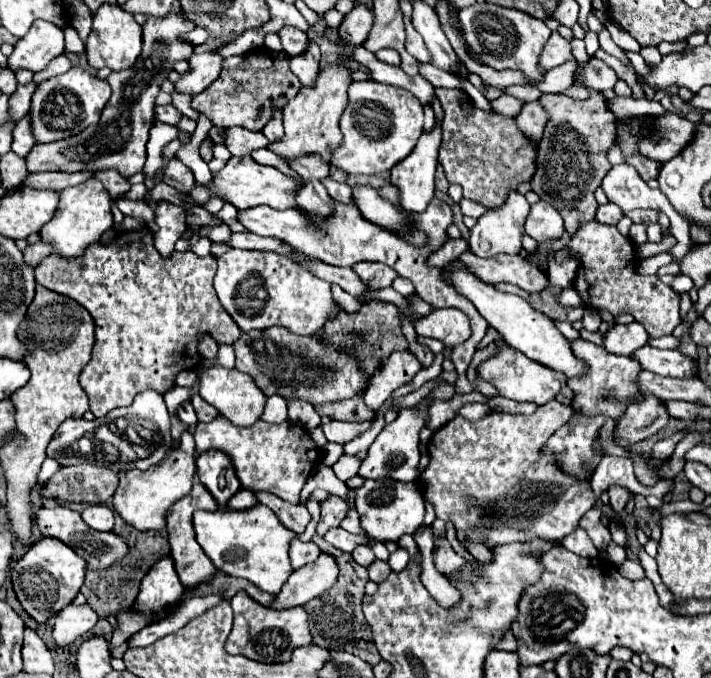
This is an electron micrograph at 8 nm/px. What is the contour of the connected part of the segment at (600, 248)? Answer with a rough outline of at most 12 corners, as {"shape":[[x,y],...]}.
{"shape":[[581,224],[573,288],[593,310],[631,314],[653,338],[679,324],[679,296],[635,274],[629,238]]}

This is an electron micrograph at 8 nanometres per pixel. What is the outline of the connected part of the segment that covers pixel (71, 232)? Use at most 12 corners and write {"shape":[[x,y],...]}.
{"shape":[[89,178],[65,188],[41,238],[65,258],[113,226],[111,196]]}

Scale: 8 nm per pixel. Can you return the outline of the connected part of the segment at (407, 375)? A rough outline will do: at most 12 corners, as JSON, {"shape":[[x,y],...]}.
{"shape":[[410,351],[393,352],[365,392],[369,410],[379,412],[393,390],[421,368]]}

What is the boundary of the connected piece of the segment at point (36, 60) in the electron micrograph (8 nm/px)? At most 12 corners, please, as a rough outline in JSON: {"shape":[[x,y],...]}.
{"shape":[[37,20],[15,42],[9,70],[45,70],[65,52],[63,30]]}

